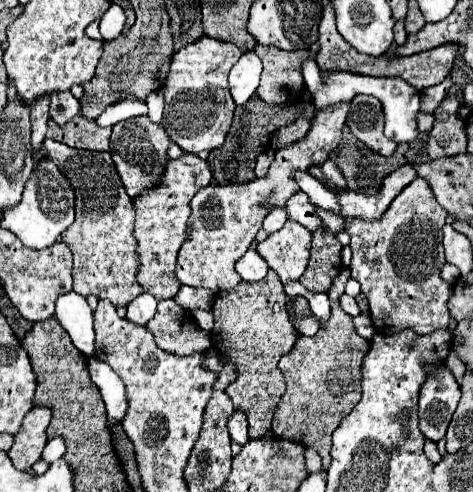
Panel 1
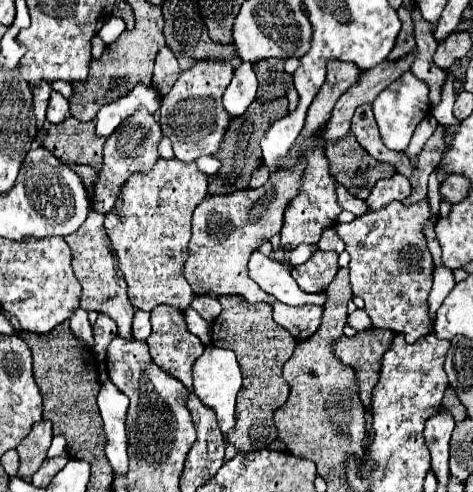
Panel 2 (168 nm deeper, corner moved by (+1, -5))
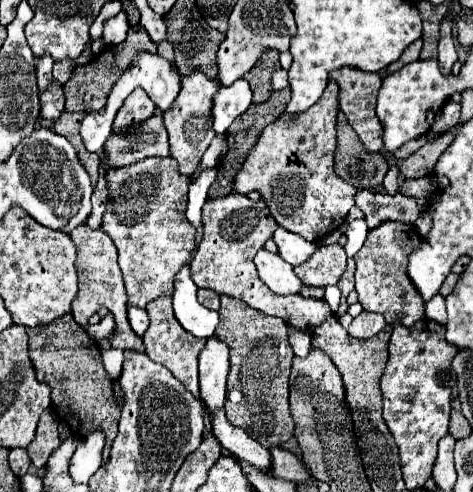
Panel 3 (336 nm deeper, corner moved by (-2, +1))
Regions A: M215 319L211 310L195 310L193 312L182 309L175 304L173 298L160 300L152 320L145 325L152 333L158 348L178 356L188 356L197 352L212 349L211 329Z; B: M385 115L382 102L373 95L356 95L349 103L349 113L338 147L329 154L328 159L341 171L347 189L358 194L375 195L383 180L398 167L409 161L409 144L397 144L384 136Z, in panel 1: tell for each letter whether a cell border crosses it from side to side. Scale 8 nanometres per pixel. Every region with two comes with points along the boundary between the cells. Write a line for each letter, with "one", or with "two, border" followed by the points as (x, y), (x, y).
A: two, border (192, 312), (191, 314), (196, 324), (210, 332)
B: two, border (345, 126), (364, 144), (381, 154), (389, 155), (394, 151), (397, 144)

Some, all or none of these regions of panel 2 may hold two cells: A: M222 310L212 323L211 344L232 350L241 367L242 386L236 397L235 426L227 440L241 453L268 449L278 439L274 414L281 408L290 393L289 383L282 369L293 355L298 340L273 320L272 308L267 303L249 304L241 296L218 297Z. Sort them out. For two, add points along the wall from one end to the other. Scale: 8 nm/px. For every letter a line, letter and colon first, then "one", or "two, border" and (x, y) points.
A: one

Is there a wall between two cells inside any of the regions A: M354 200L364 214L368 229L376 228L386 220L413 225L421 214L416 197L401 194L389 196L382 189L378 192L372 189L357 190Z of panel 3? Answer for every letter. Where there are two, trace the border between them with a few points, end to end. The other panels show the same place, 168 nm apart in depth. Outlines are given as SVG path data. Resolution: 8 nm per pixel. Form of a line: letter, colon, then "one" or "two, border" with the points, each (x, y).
A: one

